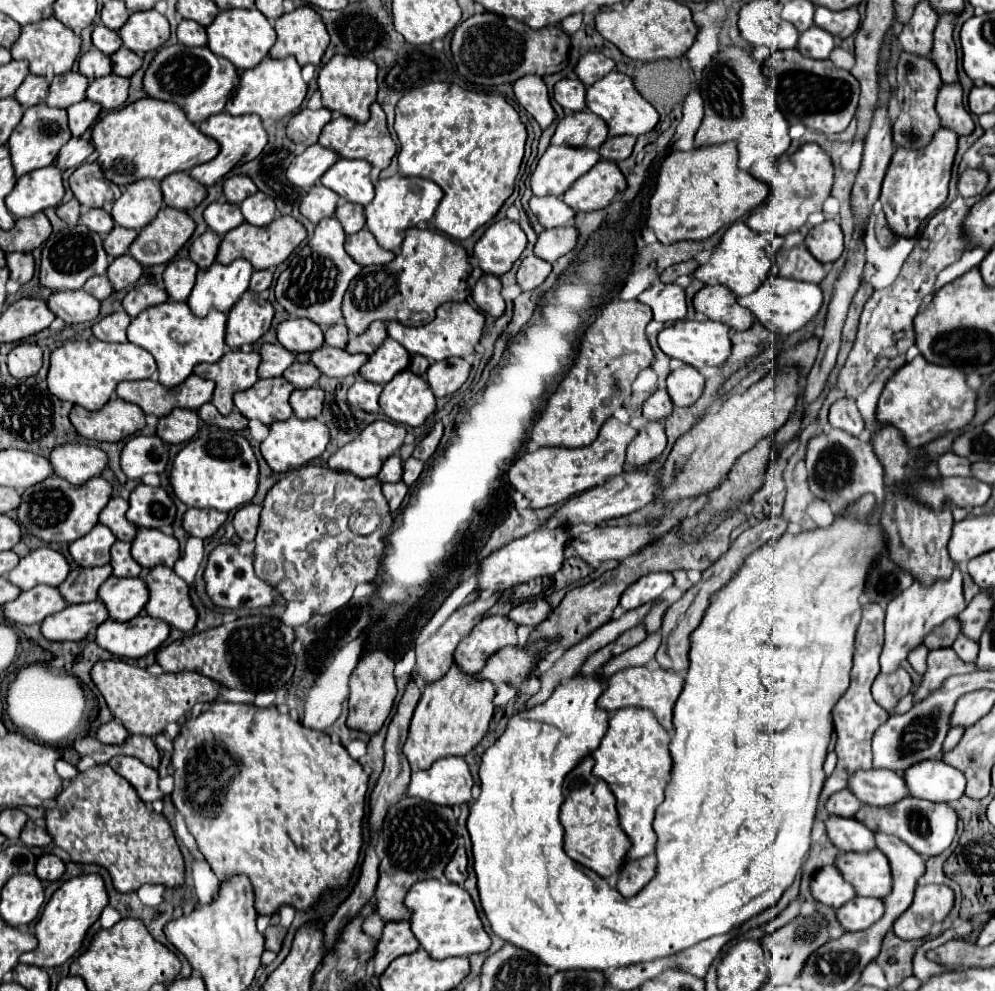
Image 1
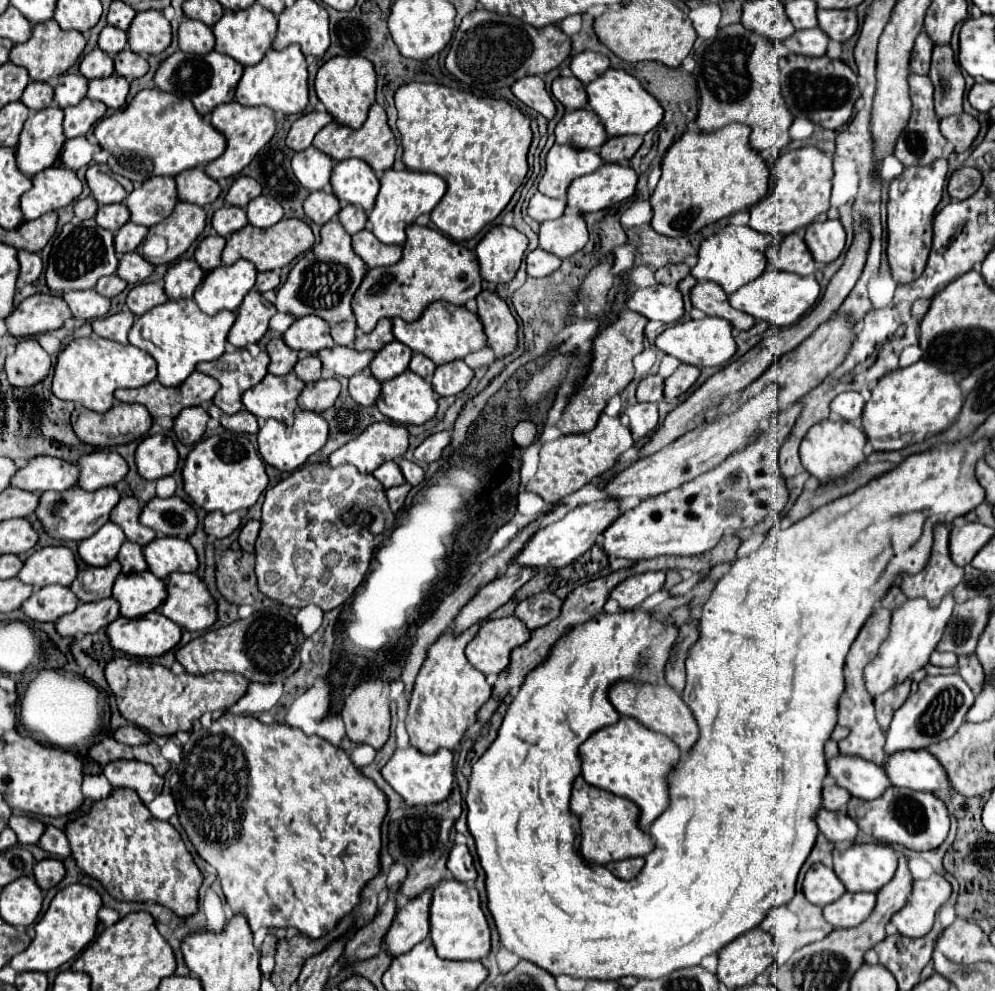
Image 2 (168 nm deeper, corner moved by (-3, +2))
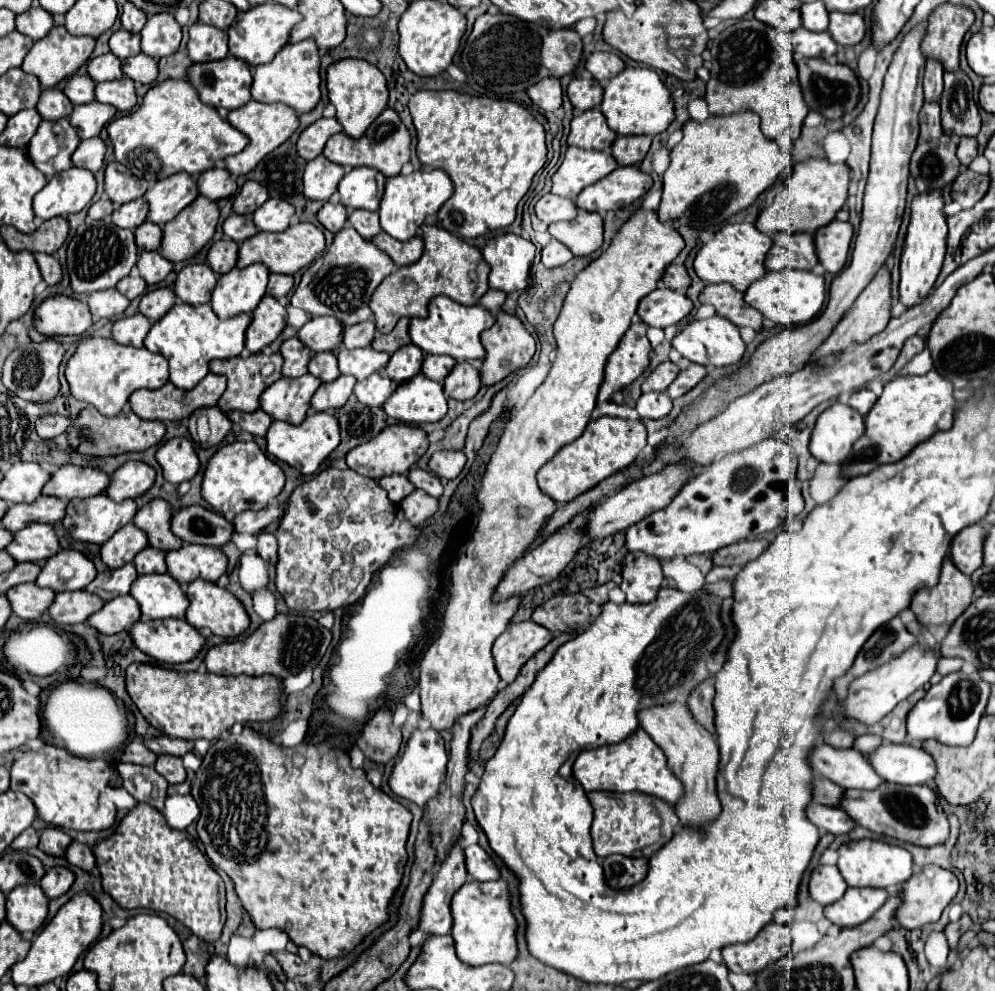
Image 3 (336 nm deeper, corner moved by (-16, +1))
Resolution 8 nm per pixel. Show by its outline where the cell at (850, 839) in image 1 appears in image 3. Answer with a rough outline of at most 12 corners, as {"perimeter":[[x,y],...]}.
{"perimeter":[[812,803],[806,817],[820,831],[846,835],[856,823],[840,807]]}

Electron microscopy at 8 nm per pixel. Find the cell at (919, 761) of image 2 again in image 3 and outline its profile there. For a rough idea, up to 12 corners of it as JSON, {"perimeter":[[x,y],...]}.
{"perimeter":[[882,743],[866,755],[890,783],[924,785],[936,775],[932,755]]}

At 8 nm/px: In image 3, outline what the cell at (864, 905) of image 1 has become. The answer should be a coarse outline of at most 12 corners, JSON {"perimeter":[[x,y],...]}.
{"perimeter":[[848,887],[824,907],[834,925],[856,927],[888,899],[886,889]]}

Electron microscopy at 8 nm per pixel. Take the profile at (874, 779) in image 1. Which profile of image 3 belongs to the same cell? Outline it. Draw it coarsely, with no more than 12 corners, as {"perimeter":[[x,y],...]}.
{"perimeter":[[820,743],[810,753],[814,775],[844,789],[884,781],[856,749]]}

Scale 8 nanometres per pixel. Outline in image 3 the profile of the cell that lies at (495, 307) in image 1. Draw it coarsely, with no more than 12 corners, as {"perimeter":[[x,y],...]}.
{"perimeter":[[500,313],[482,333],[480,381],[500,383],[528,365],[534,337],[516,315]]}

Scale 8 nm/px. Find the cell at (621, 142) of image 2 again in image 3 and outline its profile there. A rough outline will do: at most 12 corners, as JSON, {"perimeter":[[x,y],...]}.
{"perimeter":[[616,137],[612,155],[618,165],[646,157],[652,137]]}

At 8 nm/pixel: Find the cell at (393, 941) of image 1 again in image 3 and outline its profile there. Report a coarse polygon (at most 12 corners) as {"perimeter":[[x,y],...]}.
{"perimeter":[[454,843],[422,905],[420,931],[446,935],[450,899],[466,883],[464,851]]}

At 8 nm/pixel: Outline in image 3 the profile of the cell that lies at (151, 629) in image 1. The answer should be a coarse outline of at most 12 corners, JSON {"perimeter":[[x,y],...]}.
{"perimeter":[[184,619],[136,621],[140,651],[162,663],[192,661],[206,645]]}

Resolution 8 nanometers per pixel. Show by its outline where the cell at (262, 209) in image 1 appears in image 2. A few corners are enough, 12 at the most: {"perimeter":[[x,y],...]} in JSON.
{"perimeter":[[271,196],[247,204],[249,224],[267,228],[283,218],[281,204]]}

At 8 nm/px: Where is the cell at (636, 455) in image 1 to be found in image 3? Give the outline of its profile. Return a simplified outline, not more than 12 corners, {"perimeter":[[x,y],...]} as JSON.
{"perimeter":[[642,393],[640,419],[660,419],[672,409],[666,393]]}

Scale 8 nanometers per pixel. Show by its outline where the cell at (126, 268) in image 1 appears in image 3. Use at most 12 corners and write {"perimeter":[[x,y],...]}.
{"perimeter":[[142,251],[136,263],[148,285],[166,279],[172,261],[156,251]]}

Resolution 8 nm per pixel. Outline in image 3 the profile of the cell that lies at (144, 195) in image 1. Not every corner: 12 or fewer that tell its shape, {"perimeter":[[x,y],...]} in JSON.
{"perimeter":[[182,171],[156,181],[144,197],[148,221],[166,225],[198,197]]}

